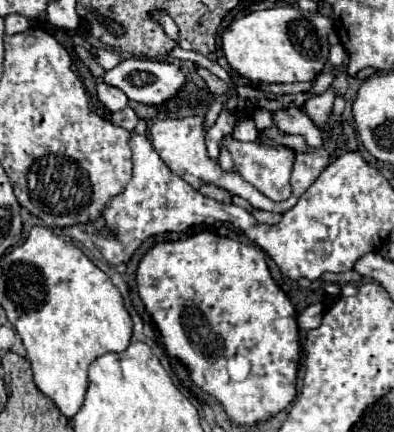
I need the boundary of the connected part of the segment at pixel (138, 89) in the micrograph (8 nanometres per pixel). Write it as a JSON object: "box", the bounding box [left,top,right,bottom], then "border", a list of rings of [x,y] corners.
{"box":[103,59,185,105],"border":[[[127,59],[127,61],[121,61],[117,67],[105,71],[103,81],[107,85],[113,85],[113,87],[121,89],[131,101],[145,103],[145,105],[159,105],[159,103],[171,99],[181,89],[181,85],[185,83],[185,73],[179,67],[171,65],[169,61]]]}

